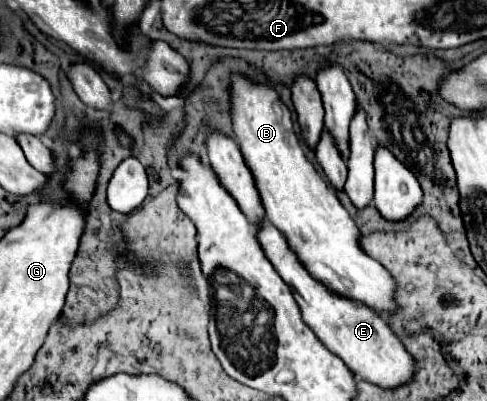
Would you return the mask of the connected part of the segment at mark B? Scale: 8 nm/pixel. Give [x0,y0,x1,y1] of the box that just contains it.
[231,73,395,313]

